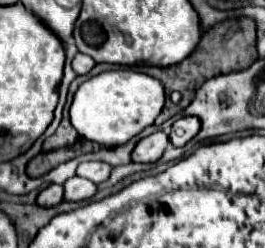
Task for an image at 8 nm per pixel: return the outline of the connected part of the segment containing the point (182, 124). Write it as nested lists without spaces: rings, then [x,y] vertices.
[[[180,117],[180,119],[172,125],[170,143],[172,143],[174,147],[184,147],[198,131],[200,131],[200,119],[198,119],[198,117]]]

